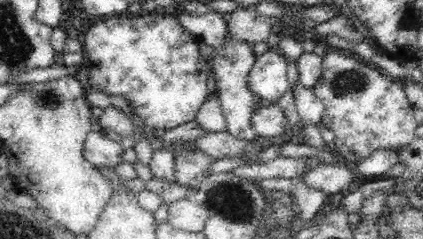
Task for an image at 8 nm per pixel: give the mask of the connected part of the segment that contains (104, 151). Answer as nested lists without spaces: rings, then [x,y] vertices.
[[[98,128],[91,131],[83,145],[83,156],[93,166],[114,168],[123,161],[122,154],[128,142],[117,142],[105,137]]]

